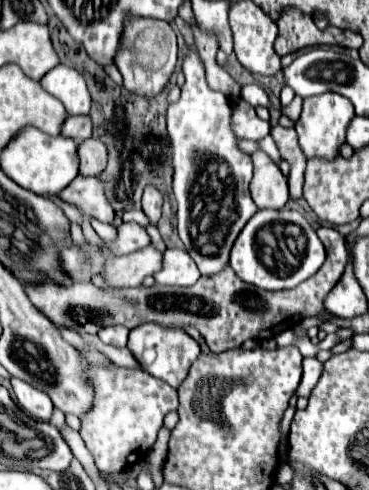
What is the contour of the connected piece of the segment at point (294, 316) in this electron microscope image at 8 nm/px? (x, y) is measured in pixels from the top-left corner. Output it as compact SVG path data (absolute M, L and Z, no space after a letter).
M321 226L317 230L319 240L327 250L327 264L321 270L301 282L293 290L267 292L257 286L251 286L237 278L231 268L225 268L221 274L213 278L201 276L195 286L189 288L173 288L173 286L139 286L139 288L121 288L121 290L101 290L95 284L69 284L57 286L53 282L21 282L25 294L33 302L33 306L43 312L53 324L69 328L77 334L97 334L105 326L121 324L129 330L155 322L165 328L197 328L211 352L225 352L239 348L245 340L269 340L289 326L299 324L303 318L329 314L323 306L323 300L333 290L333 286L341 280L345 266L349 262L349 248L343 234L339 234L331 226Z

